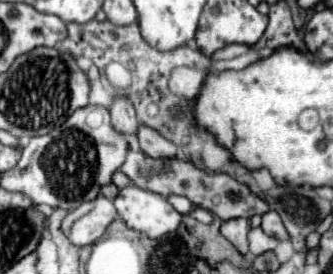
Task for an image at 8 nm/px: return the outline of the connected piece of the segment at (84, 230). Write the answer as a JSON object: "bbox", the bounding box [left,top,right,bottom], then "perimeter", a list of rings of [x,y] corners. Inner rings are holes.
{"bbox":[63,195,117,247],"perimeter":[[[97,195],[93,201],[85,201],[83,205],[67,213],[67,217],[63,219],[63,233],[77,247],[93,245],[115,217],[117,211],[113,207],[113,201]]]}

